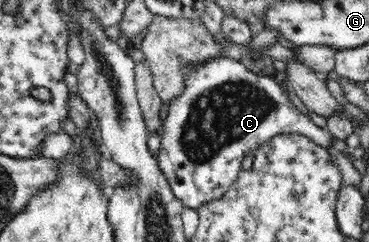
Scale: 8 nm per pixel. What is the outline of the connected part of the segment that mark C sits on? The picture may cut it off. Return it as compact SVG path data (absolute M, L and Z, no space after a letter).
M220 56L203 65L189 70L185 78L184 94L172 100L167 106L168 116L164 123L160 152L157 164L166 177L172 193L182 201L186 208L197 210L206 202L220 198L234 184L238 172L242 169L244 156L252 154L256 146L276 136L276 134L303 134L311 138L318 146L328 150L333 146L334 138L321 127L308 119L308 115L298 111L290 102L284 88L267 75L259 76L245 67L244 61L228 56Z

